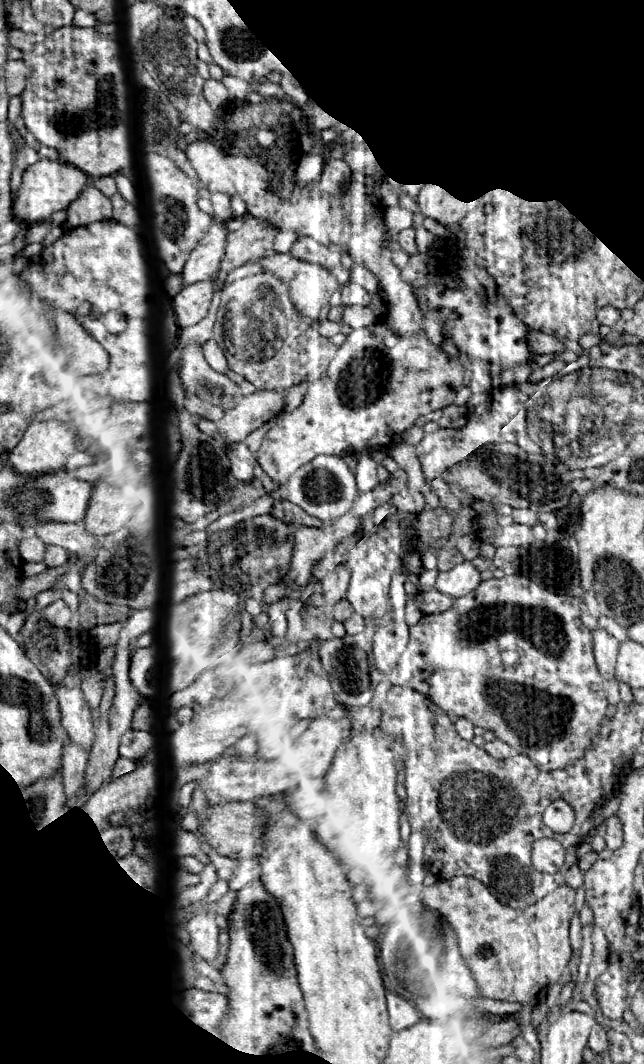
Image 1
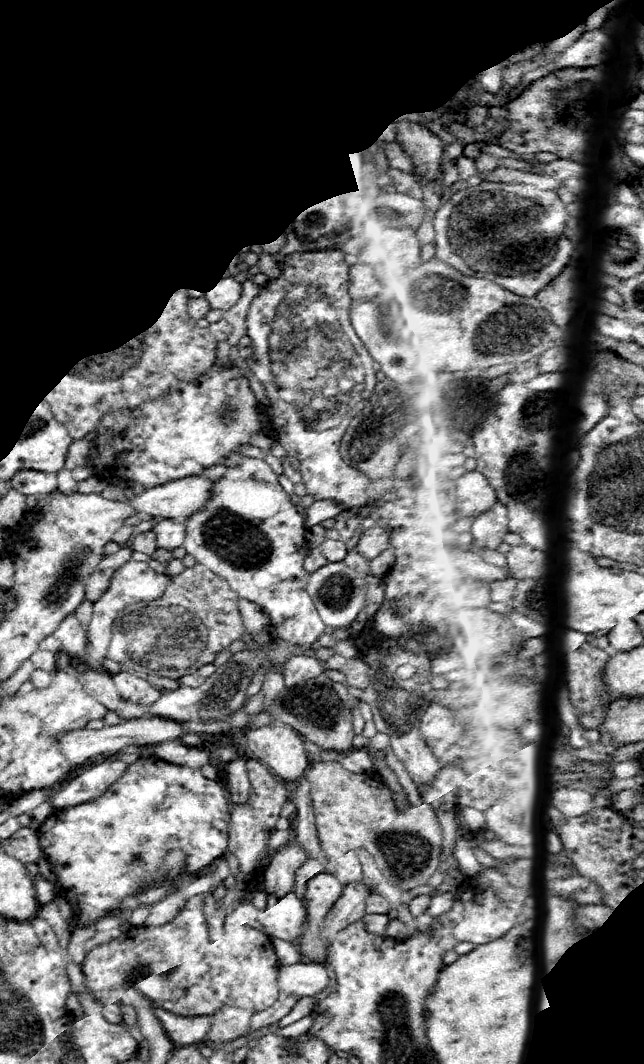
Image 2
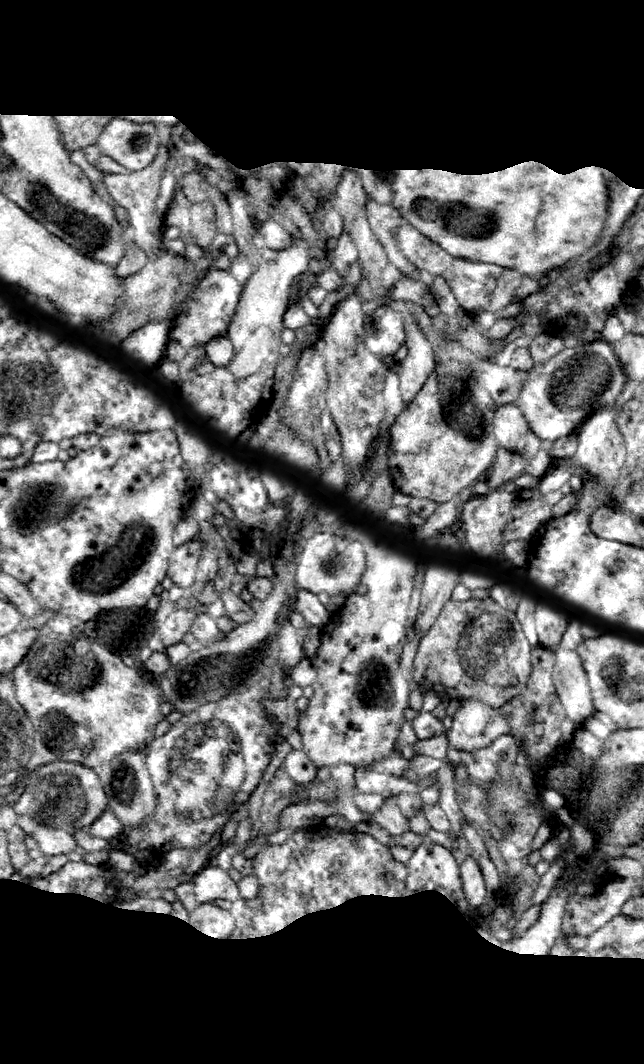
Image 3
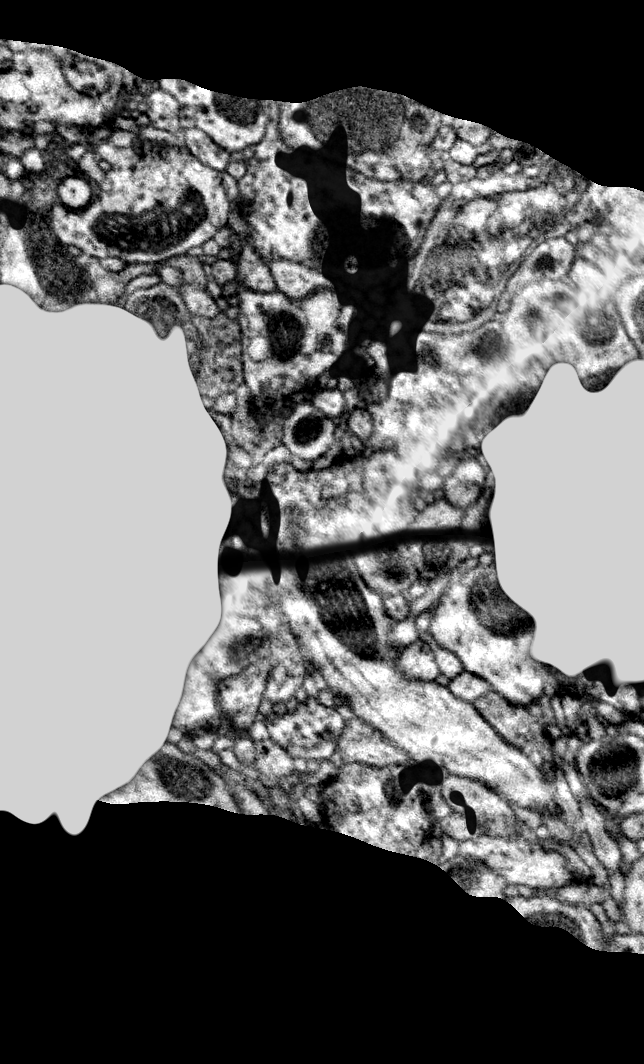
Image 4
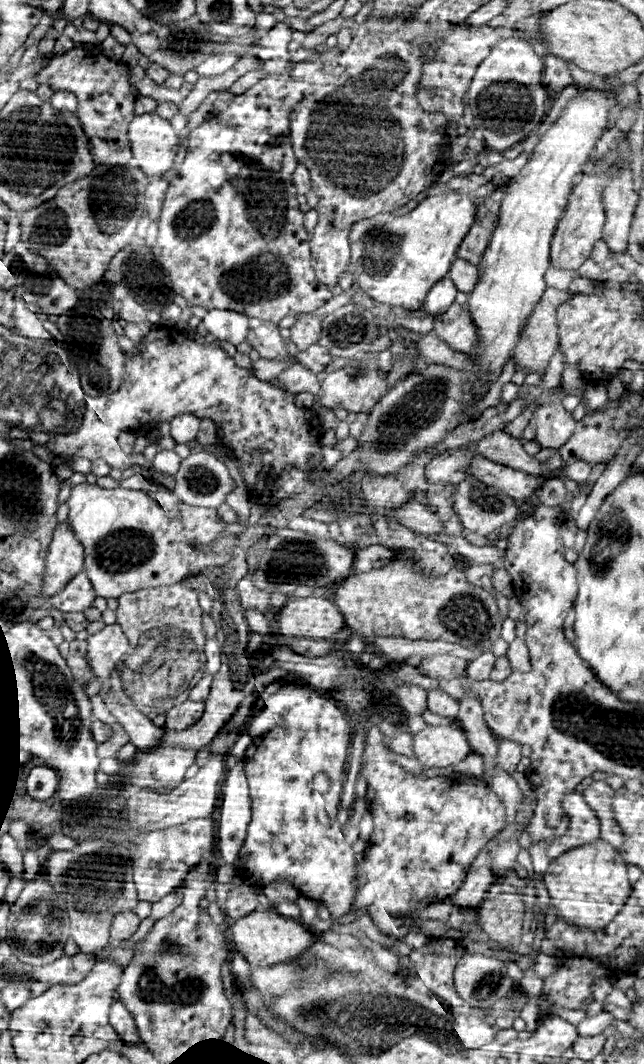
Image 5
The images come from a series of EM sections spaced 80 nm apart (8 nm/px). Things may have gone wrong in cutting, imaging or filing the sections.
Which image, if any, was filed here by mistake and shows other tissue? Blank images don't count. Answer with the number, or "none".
none

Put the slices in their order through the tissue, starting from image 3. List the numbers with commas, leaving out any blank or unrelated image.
3, 1, 2, 5, 4

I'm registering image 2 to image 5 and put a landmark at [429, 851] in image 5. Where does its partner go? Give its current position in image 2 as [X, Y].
[197, 972]

